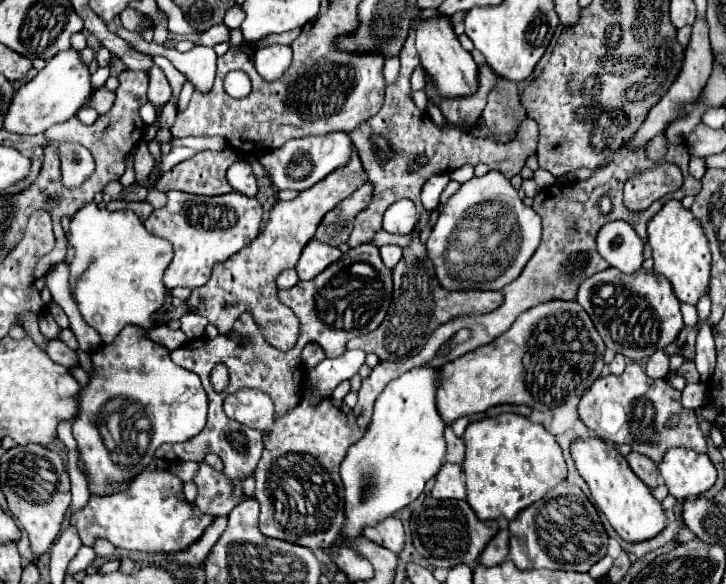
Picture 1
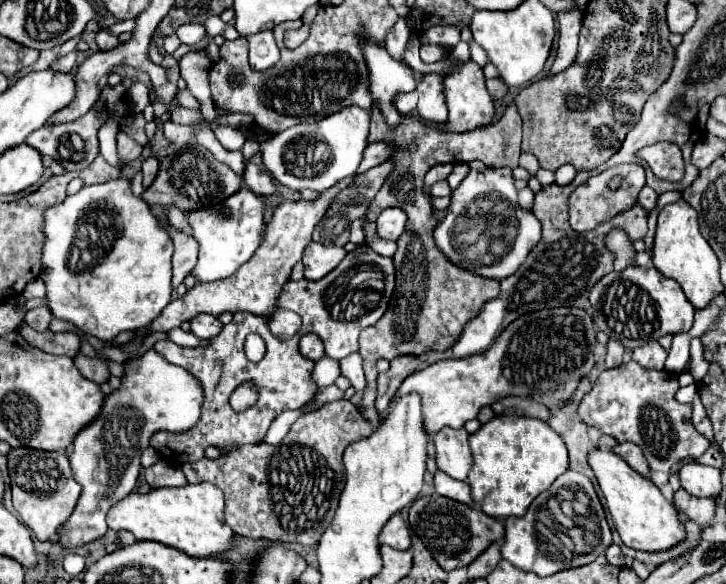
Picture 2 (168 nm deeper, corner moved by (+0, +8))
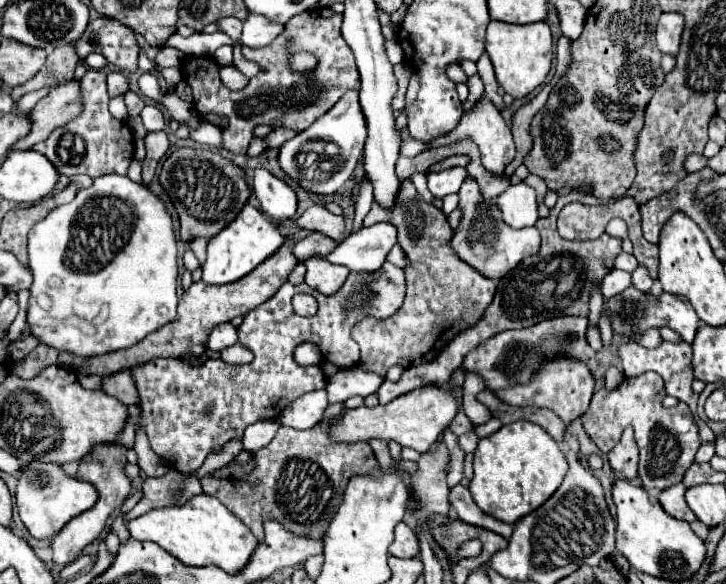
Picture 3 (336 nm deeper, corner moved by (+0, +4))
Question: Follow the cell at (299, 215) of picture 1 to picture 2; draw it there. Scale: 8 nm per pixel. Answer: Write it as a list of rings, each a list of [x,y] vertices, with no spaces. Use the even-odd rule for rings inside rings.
[[[354,177],[346,179],[346,183],[340,183],[338,187],[332,187],[330,191],[320,193],[320,197],[316,201],[282,201],[276,207],[272,221],[268,223],[262,245],[256,249],[256,253],[252,255],[250,261],[246,261],[228,279],[214,281],[214,283],[196,283],[192,289],[186,291],[184,297],[178,297],[176,301],[172,301],[162,311],[162,315],[158,315],[158,319],[154,319],[154,323],[150,323],[146,329],[138,331],[132,341],[142,339],[148,333],[158,333],[158,331],[168,333],[168,331],[180,327],[184,321],[194,319],[200,313],[222,315],[224,311],[228,311],[228,313],[248,311],[248,313],[256,313],[256,315],[268,315],[274,333],[280,335],[280,339],[290,339],[298,331],[302,321],[292,311],[282,311],[280,307],[276,307],[278,295],[280,295],[284,283],[290,279],[292,267],[302,259],[302,251],[312,241],[312,231],[318,225],[318,221],[322,219],[322,215],[326,213],[328,205],[336,199],[338,191],[342,191],[346,185],[352,183],[352,179]]]

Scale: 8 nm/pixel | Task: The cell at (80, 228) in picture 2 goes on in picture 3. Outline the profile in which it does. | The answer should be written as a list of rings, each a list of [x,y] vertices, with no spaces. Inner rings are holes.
[[[126,175],[96,177],[94,185],[80,189],[74,201],[52,209],[32,227],[28,235],[28,253],[34,275],[28,327],[32,335],[58,351],[70,351],[80,357],[112,353],[132,347],[148,333],[176,319],[178,263],[172,219],[164,203],[152,191]]]

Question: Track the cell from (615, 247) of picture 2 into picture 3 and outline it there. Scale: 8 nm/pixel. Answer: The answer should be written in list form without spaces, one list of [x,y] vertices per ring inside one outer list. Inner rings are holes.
[[[612,269],[606,277],[604,277],[604,283],[602,283],[602,297],[612,297],[614,293],[618,295],[620,291],[624,291],[626,287],[630,285],[630,273],[626,271],[620,271],[620,269]]]

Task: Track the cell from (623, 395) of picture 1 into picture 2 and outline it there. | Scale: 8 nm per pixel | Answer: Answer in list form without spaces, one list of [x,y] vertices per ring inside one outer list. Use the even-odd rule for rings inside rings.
[[[628,361],[616,369],[606,369],[598,377],[592,391],[578,405],[578,415],[586,425],[600,429],[618,443],[636,443],[650,465],[652,481],[660,487],[668,483],[674,465],[688,455],[696,459],[710,447],[710,441],[692,425],[692,405],[680,405],[674,399],[678,387],[676,375]]]

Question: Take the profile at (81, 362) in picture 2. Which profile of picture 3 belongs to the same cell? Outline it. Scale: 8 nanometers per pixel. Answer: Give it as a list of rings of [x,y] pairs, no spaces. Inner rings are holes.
[[[118,371],[118,375],[104,375],[102,377],[102,391],[106,395],[116,397],[124,405],[134,405],[138,403],[138,393],[136,385],[132,381],[130,371]]]

